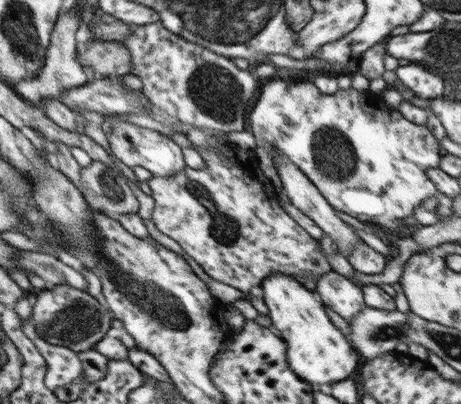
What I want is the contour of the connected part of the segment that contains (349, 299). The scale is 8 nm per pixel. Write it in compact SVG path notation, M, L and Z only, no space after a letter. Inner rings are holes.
M333 270L318 278L315 293L324 305L331 307L340 317L348 320L348 322L350 322L350 318L353 318L366 306L362 288L356 285L351 279Z

